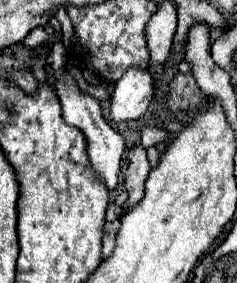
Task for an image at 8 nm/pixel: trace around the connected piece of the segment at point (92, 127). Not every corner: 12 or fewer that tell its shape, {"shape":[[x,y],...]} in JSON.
{"shape":[[68,70],[54,80],[66,124],[88,140],[100,180],[114,190],[126,154],[100,102]]}

